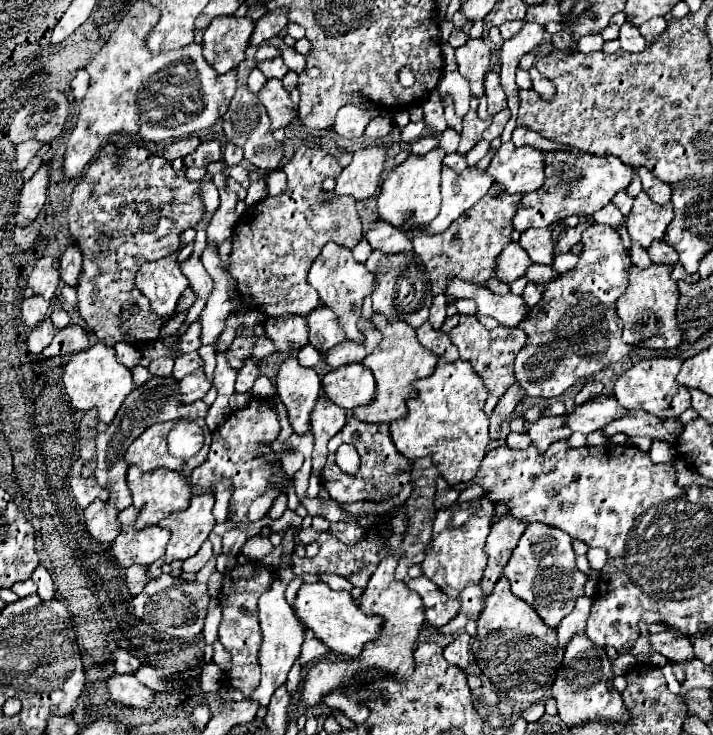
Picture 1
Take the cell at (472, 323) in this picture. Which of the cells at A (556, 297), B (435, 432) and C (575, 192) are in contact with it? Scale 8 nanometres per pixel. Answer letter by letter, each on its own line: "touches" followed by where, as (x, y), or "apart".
A: touches (518, 351)
B: touches (481, 381)
C: apart

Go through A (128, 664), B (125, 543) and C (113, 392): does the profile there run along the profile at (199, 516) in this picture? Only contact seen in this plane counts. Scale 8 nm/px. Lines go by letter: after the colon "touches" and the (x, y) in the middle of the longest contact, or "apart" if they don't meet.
A: apart
B: touches (168, 536)
C: apart

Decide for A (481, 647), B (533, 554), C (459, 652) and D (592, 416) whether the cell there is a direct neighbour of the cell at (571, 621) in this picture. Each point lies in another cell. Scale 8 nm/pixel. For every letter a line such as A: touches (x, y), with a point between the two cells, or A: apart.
A: touches (557, 640)
B: touches (570, 611)
C: apart
D: apart

